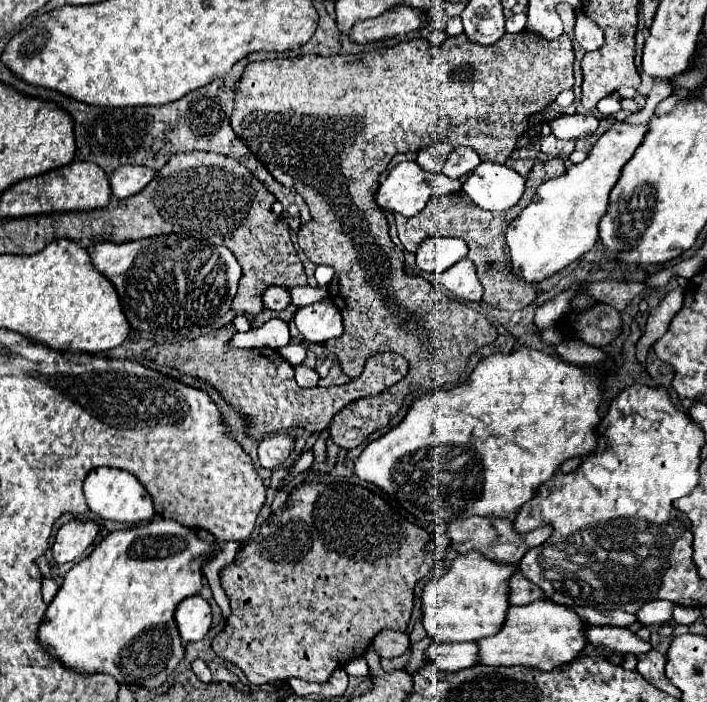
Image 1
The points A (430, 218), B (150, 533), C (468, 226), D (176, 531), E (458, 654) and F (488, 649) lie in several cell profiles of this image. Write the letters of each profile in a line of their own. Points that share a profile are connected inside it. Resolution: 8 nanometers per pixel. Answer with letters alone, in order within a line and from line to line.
A C
B D
E
F

